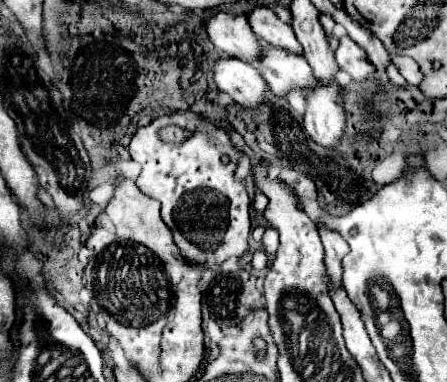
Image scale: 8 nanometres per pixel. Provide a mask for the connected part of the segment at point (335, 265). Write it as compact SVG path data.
M323 226L319 228L319 236L321 236L321 242L325 246L325 264L327 264L329 276L333 278L335 286L343 288L343 282L341 282L341 260L349 252L349 244L337 232L333 232L329 228L323 228Z

